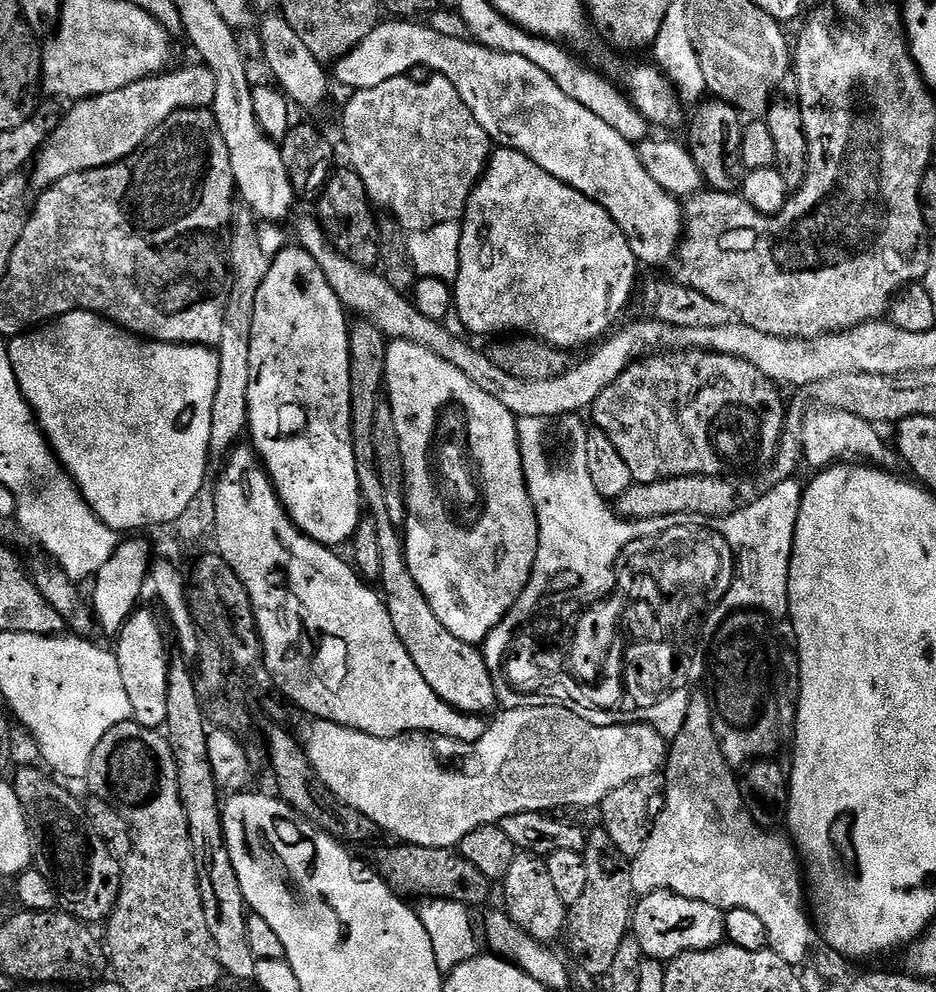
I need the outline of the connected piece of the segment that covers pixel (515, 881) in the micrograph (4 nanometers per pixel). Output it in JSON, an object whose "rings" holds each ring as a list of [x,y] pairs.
{"rings":[[[517,851],[514,863],[510,865],[510,874],[502,881],[504,888],[504,904],[507,914],[526,934],[530,934],[541,944],[551,945],[566,932],[570,915],[569,905],[558,898],[558,890],[554,890],[554,882],[550,878],[547,859],[534,852]]]}

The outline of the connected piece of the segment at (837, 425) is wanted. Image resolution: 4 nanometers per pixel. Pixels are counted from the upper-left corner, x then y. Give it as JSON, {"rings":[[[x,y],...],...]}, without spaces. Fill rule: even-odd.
{"rings":[[[823,406],[809,411],[804,417],[802,426],[802,446],[804,447],[803,463],[812,467],[812,470],[831,468],[832,465],[855,458],[860,462],[875,462],[885,469],[895,469],[898,464],[898,456],[891,447],[884,445],[884,440],[879,436],[877,425],[868,420],[858,418],[849,412],[843,412],[837,408],[825,408]]]}

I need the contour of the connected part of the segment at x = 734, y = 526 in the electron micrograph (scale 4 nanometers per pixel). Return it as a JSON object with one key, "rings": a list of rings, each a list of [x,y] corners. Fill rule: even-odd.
{"rings":[[[794,478],[780,482],[758,502],[751,503],[737,514],[728,515],[728,524],[720,524],[720,528],[728,532],[728,540],[732,540],[732,546],[740,548],[740,552],[735,553],[735,573],[738,579],[732,593],[728,595],[731,613],[745,610],[767,612],[775,621],[789,617],[790,561],[804,489],[797,482]],[[752,552],[756,552],[756,556],[752,557]]]}

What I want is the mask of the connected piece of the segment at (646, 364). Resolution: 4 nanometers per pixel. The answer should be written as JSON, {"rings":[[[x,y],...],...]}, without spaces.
{"rings":[[[672,350],[667,354],[648,354],[634,361],[598,394],[590,415],[592,424],[610,438],[637,484],[679,476],[744,474],[768,467],[776,457],[786,415],[786,400],[780,397],[780,392],[758,366],[742,358],[717,352]]]}

